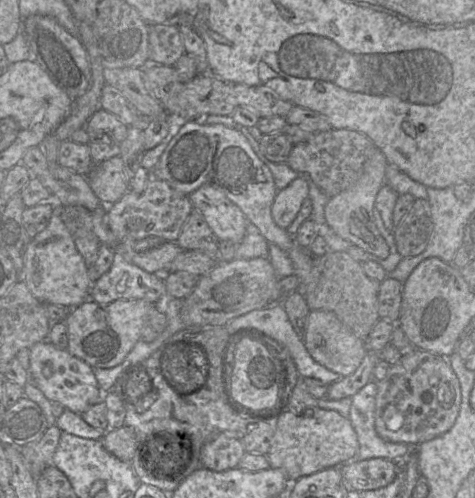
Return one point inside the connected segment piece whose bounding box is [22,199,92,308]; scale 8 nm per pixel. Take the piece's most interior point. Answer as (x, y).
(54, 271)

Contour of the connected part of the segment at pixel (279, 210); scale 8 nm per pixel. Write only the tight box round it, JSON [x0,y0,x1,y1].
[271,178,309,229]

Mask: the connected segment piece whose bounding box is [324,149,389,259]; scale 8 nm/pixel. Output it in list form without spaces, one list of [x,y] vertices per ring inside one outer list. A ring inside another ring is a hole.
[[[376,149],[364,165],[363,171],[354,185],[329,198],[325,209],[325,219],[329,227],[342,239],[382,259],[389,256],[389,247],[376,227],[373,211],[378,191],[385,183],[388,162],[381,150]]]

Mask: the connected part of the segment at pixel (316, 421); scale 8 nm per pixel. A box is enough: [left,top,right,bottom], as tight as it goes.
[267,406,358,482]

